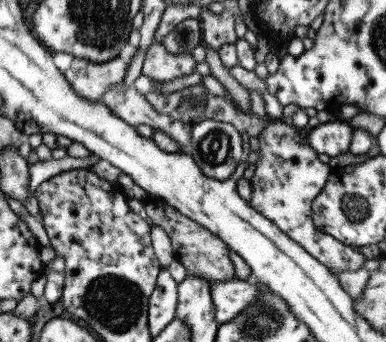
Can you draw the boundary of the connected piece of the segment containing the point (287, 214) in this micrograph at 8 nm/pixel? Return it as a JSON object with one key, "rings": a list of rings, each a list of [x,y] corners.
{"rings":[[[276,119],[268,121],[257,137],[260,147],[254,164],[254,172],[249,179],[251,187],[247,202],[252,209],[271,221],[280,231],[295,241],[318,263],[333,271],[358,271],[365,258],[360,246],[347,246],[318,231],[310,215],[311,201],[324,187],[328,174],[333,170],[328,164],[321,163],[317,153],[303,138],[303,133],[294,127],[292,121]]]}

